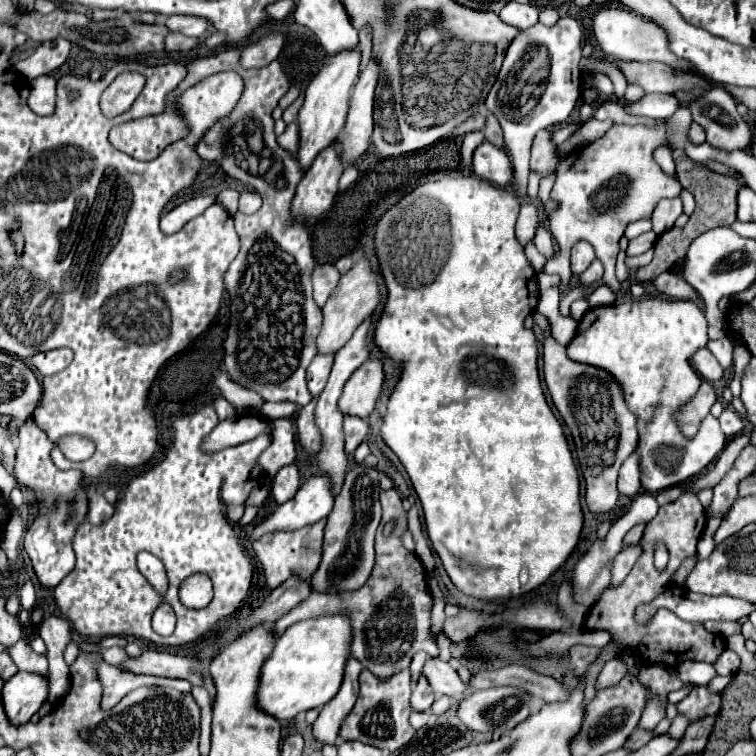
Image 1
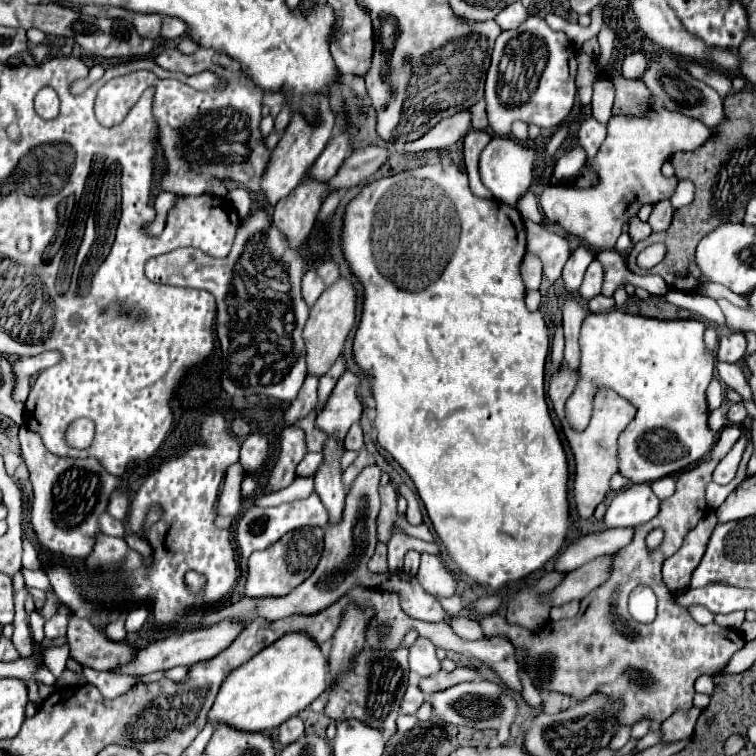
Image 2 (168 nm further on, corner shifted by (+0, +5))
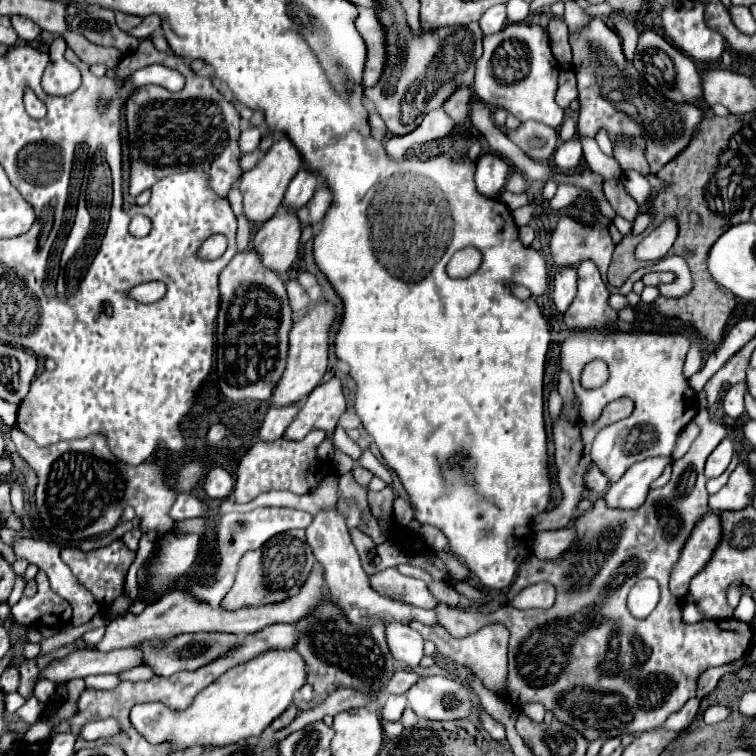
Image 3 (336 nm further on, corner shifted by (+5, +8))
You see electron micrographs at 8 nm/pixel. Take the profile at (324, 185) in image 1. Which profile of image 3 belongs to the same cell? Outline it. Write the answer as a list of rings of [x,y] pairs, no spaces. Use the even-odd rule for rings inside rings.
[[[280,204],[278,212],[260,226],[260,230],[254,236],[254,250],[262,256],[262,262],[266,268],[272,268],[280,274],[284,274],[296,260],[298,256],[298,246],[300,246],[300,234],[302,234],[302,224],[300,218],[294,210],[290,210],[288,206]]]

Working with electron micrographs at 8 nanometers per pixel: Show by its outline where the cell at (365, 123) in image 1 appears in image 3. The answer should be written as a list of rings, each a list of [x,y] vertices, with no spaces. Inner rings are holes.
[[[304,166],[292,178],[292,182],[290,182],[288,190],[286,190],[286,196],[284,196],[284,204],[290,206],[290,208],[294,208],[294,210],[298,210],[300,206],[304,206],[312,198],[316,186],[318,186],[318,174],[312,172],[312,170],[308,170]]]

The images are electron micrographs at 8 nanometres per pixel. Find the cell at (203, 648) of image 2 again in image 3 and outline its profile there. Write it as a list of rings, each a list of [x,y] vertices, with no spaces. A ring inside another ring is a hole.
[[[136,646],[118,648],[112,652],[82,648],[60,660],[60,664],[52,664],[52,668],[40,672],[40,678],[48,678],[52,682],[68,682],[72,678],[86,678],[90,674],[120,674],[136,666],[144,666],[144,652]]]

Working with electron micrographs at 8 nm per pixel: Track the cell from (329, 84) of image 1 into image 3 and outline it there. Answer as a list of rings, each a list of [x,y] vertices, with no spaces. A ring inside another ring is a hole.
[[[280,132],[278,140],[272,144],[272,148],[258,160],[258,164],[248,170],[242,178],[240,178],[240,192],[244,196],[244,216],[250,222],[266,222],[276,208],[282,204],[284,200],[284,192],[292,180],[292,176],[296,176],[296,172],[302,168],[302,160],[300,160],[300,152],[296,152],[296,146],[292,142],[288,142],[288,136],[284,132]]]

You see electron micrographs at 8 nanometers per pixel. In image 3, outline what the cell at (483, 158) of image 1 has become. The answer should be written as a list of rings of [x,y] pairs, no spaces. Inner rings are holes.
[[[482,154],[476,162],[476,188],[484,196],[494,196],[504,188],[508,176],[512,174],[512,166],[496,154]]]

